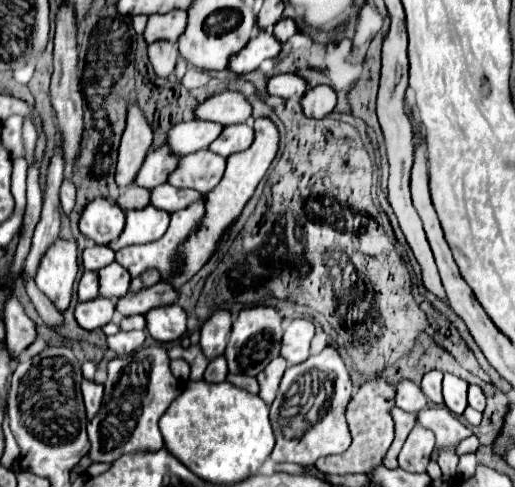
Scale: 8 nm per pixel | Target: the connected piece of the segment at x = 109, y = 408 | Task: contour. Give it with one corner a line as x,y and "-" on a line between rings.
151,344
151,346
141,346
139,350
135,350
135,354
125,354
123,358
113,358
107,364
107,382
105,382
105,396
103,396
103,404
101,410
97,412
97,416
87,424
87,434
89,434
89,442
91,442
91,450
89,456
93,462
113,462
115,460
115,448
119,448
119,454
127,454
133,452
137,448
143,450
159,450
163,448
163,436
159,432
159,418
163,416
163,412
169,408
169,404
181,394
181,384
169,368
169,354
163,346
159,344

